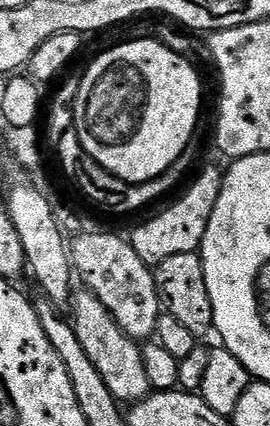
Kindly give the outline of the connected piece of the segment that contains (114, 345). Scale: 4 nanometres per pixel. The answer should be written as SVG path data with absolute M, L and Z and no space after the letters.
M80 289L72 296L70 304L70 322L78 333L78 341L82 341L82 349L86 349L86 357L98 369L102 381L106 381L106 389L117 401L124 405L135 405L142 399L148 398L152 391L150 380L146 377L146 365L142 365L141 344L124 334L124 330L110 317L106 305L94 297L87 289Z

